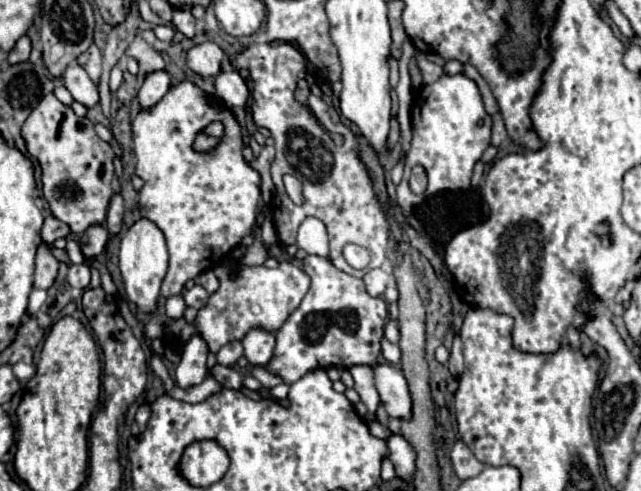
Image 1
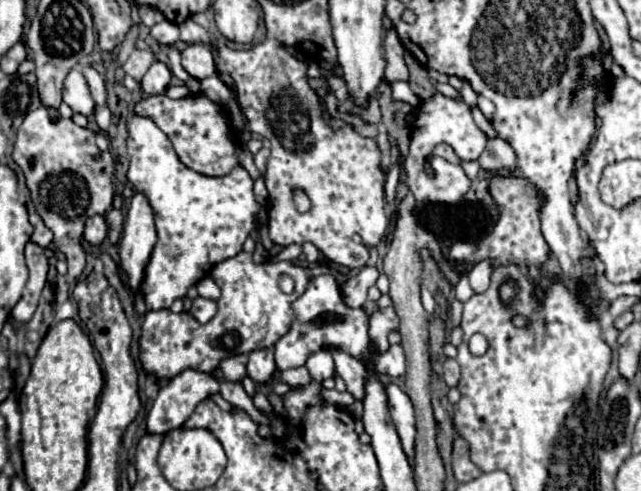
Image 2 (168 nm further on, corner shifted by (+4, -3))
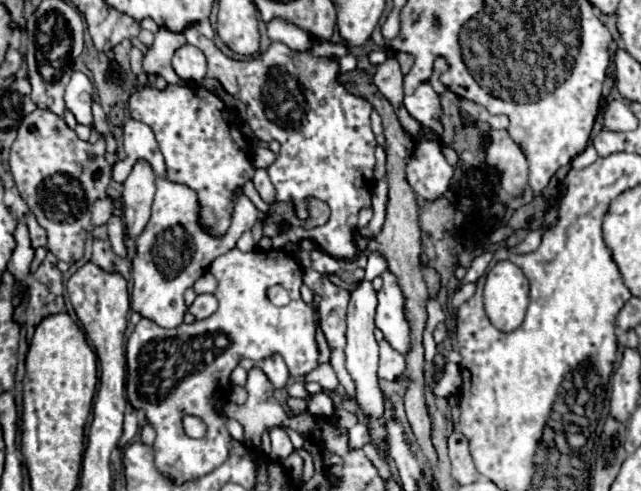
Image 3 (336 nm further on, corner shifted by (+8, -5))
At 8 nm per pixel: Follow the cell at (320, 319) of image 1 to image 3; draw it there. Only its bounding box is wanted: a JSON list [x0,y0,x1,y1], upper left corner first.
[261,355,289,389]

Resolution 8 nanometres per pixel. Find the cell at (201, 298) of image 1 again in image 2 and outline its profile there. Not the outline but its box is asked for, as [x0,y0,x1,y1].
[191,297,217,323]

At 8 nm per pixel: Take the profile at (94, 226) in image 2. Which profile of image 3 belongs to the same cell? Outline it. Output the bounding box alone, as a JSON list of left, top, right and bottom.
[91,197,113,225]

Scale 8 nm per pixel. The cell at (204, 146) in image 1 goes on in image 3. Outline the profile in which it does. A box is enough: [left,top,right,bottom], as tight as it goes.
[129,85,255,235]

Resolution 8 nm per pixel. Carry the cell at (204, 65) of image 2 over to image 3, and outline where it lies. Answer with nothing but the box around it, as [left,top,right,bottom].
[173,45,207,83]

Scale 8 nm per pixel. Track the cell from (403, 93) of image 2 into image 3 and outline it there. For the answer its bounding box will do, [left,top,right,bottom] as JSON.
[403,83,443,139]

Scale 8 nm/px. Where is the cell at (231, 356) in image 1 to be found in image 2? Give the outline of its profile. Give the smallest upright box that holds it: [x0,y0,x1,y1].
[219,355,247,381]

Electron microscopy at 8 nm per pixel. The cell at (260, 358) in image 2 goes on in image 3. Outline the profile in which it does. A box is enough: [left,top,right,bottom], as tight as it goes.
[222,369,315,449]

